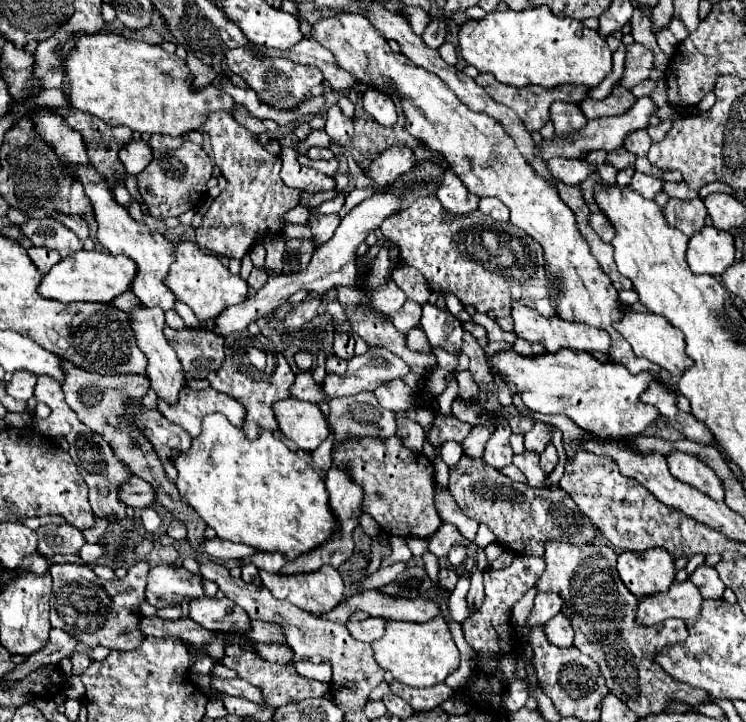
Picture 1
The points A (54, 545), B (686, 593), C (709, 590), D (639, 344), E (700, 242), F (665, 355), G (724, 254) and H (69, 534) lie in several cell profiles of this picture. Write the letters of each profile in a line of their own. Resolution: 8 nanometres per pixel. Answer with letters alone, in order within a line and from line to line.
A H
B
C
D F
E G

